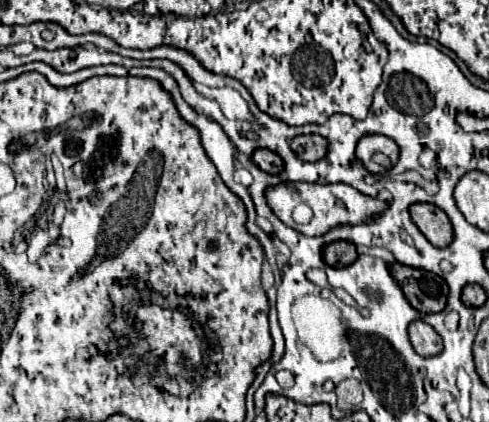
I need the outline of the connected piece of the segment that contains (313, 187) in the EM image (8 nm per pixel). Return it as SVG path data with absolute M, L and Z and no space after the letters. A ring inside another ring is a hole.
M280 182L276 186L266 188L266 202L272 208L272 212L290 228L306 234L306 236L322 236L326 234L330 228L340 226L340 224L360 224L360 222L368 222L374 214L382 212L388 202L380 202L378 198L370 198L360 194L358 190L354 190L348 184L308 184L308 182ZM298 204L308 204L314 212L314 218L300 226L292 220L292 210Z

